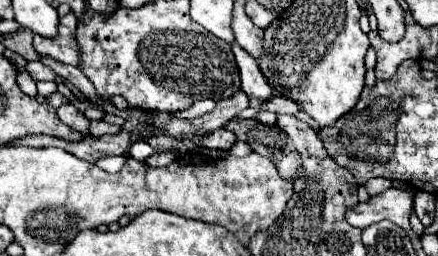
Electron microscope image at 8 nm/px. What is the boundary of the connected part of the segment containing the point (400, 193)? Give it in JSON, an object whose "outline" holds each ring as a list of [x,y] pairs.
{"outline":[[[388,189],[380,195],[370,197],[368,203],[358,203],[350,213],[346,213],[346,221],[354,227],[368,227],[380,223],[384,219],[400,225],[402,229],[410,229],[410,213],[414,211],[414,193],[416,189]]]}

